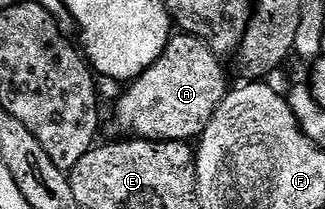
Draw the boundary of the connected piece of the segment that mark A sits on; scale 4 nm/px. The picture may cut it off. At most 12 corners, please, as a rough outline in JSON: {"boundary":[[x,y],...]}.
{"boundary":[[185,34],[125,85],[122,134],[201,137],[228,91],[223,61]]}

